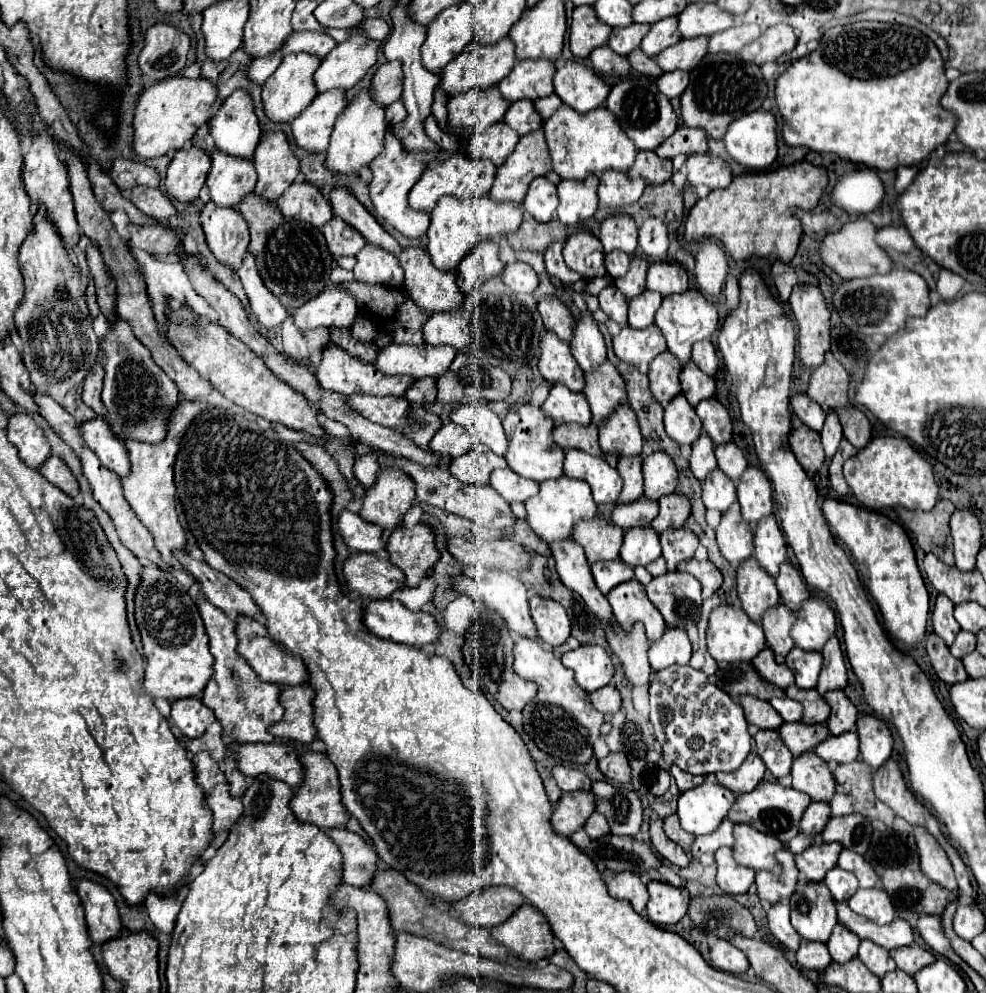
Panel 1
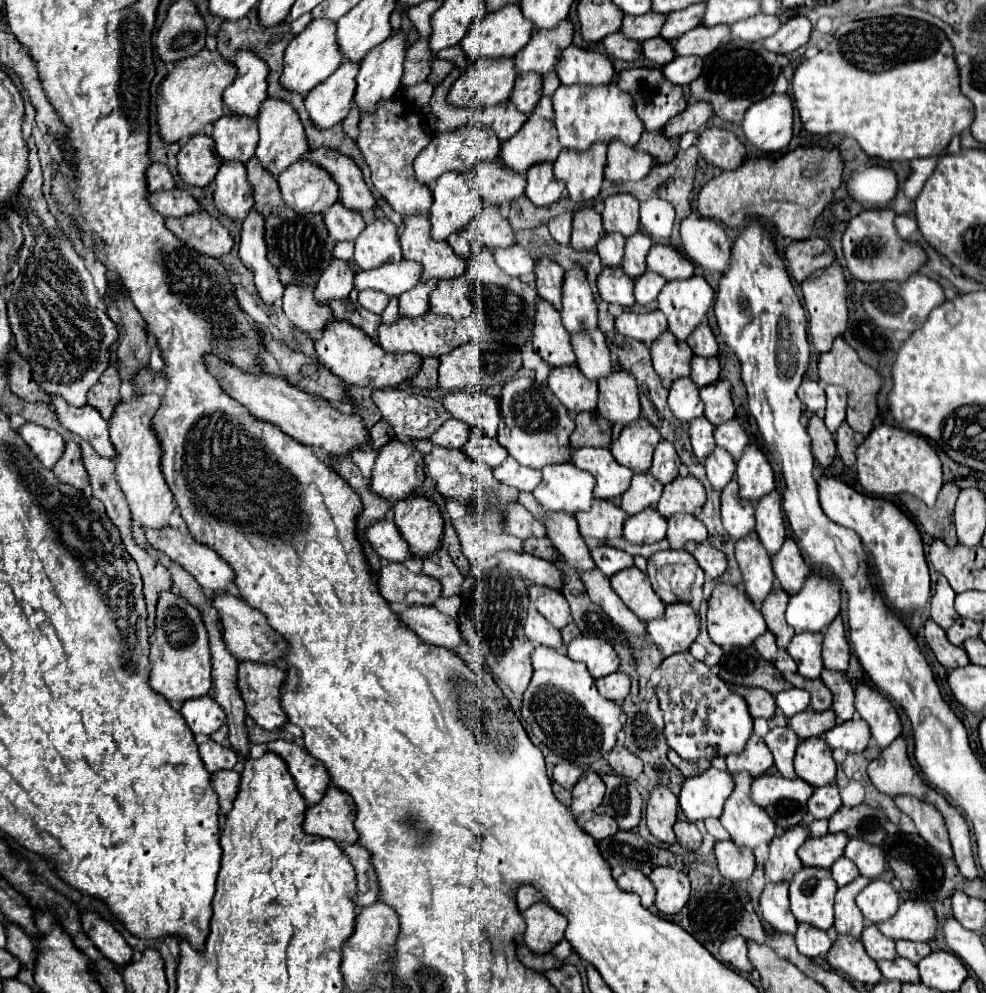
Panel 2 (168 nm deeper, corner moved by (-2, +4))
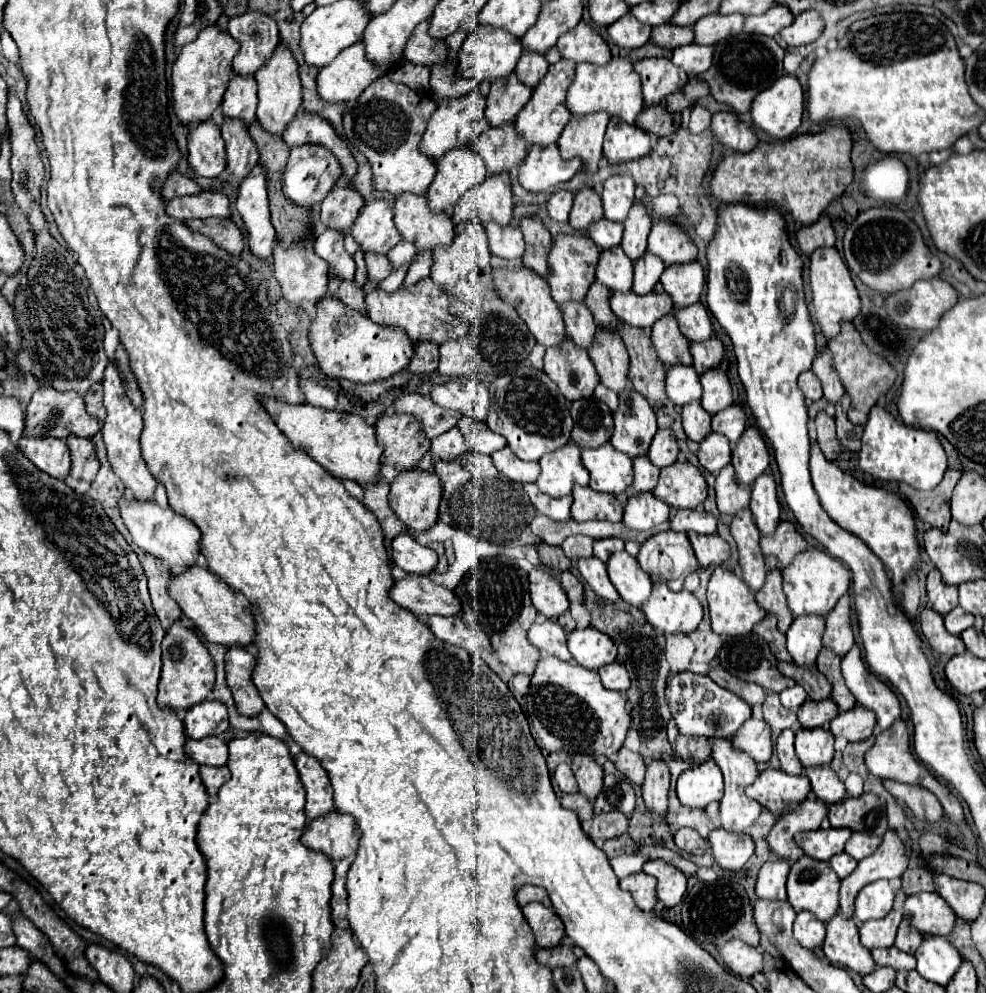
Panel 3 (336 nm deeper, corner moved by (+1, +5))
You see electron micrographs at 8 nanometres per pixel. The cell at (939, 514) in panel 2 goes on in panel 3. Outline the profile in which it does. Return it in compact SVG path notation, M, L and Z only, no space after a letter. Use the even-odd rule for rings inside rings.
M947 470L941 484L935 490L921 492L921 490L913 490L911 486L905 486L905 484L899 484L899 490L911 502L913 510L917 512L917 516L923 522L927 522L933 528L945 530L951 522L951 512L949 512L951 492L953 492L955 484L959 482L959 478L961 478L959 470Z

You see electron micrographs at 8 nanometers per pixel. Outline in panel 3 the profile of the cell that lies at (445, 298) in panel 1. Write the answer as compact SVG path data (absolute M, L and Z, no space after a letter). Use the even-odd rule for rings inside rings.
M401 194L393 206L395 226L403 240L415 244L417 252L433 252L435 248L451 246L455 226L449 214L431 212L425 196Z

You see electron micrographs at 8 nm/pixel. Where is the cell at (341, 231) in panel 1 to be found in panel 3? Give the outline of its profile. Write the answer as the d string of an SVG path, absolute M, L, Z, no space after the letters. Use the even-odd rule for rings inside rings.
M335 186L327 198L321 202L319 218L321 222L331 230L341 230L341 234L347 234L357 220L365 200L355 188L349 186Z

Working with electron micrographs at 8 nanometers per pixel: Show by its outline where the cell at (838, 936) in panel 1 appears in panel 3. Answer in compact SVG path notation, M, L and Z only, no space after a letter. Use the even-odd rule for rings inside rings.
M887 832L883 836L883 844L875 850L875 854L867 856L857 864L853 874L849 874L845 880L841 880L839 890L839 910L843 916L853 918L855 914L855 898L859 890L875 880L881 880L883 876L887 880L899 878L907 868L905 858L905 846L899 840L895 832Z

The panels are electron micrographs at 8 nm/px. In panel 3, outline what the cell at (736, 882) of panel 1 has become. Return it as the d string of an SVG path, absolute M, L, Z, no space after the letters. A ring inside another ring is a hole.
M723 828L713 830L709 834L709 844L713 848L713 856L723 870L737 872L745 866L745 862L753 856L753 840L749 834L733 834Z

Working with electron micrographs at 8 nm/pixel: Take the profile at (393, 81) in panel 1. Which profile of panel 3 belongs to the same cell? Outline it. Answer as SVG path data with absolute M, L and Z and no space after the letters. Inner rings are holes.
M429 22L417 24L413 30L413 36L409 44L405 46L405 58L413 64L423 64L423 66L433 66L433 64L443 64L447 62L447 46L441 40L435 40L427 34Z

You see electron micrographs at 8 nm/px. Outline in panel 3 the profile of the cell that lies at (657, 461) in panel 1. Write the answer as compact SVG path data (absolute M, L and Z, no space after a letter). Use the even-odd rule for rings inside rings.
M657 430L651 448L649 448L649 460L657 466L657 468L667 468L671 464L675 464L679 454L675 436L671 430Z

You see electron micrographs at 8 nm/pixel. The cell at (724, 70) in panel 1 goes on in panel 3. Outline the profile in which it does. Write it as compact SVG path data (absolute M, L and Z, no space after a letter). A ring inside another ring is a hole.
M741 32L715 44L711 68L699 74L697 78L709 84L711 96L717 102L727 104L733 112L745 116L751 108L753 98L761 90L767 90L769 86L773 86L773 82L777 82L777 78L783 76L783 56L785 56L785 50L775 42L775 38Z

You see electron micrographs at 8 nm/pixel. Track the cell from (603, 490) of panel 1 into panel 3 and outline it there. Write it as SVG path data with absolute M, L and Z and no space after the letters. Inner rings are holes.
M607 442L595 450L583 450L581 460L591 474L591 488L597 492L619 494L633 482L633 460Z

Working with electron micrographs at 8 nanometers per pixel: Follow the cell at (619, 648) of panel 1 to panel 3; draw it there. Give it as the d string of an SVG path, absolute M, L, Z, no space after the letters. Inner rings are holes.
M595 556L593 558L581 558L577 568L579 568L583 580L591 586L591 590L599 598L603 598L607 602L617 602L619 600L619 594L613 588L609 576L607 576L607 568L605 568L605 564L601 564L599 558L595 558Z

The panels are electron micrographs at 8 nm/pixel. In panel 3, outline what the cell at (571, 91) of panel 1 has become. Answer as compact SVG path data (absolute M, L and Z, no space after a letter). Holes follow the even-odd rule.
M581 22L569 34L563 34L557 42L557 48L561 58L575 64L589 62L595 66L605 66L611 60L611 52L605 40L585 22Z

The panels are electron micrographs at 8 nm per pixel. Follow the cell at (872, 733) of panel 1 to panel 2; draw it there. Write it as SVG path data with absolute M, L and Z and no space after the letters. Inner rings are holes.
M862 681L856 683L854 705L860 717L870 725L872 739L878 743L878 747L888 747L900 735L902 725L892 701Z

